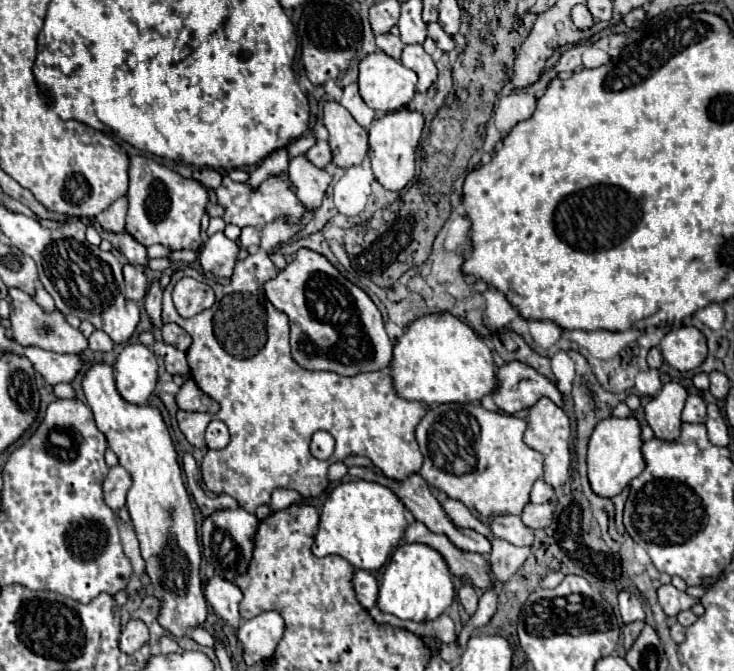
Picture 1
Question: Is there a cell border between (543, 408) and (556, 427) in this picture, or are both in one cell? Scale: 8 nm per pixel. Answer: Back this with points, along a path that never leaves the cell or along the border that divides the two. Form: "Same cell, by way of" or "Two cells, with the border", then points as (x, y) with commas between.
Same cell, by way of (547, 418)

